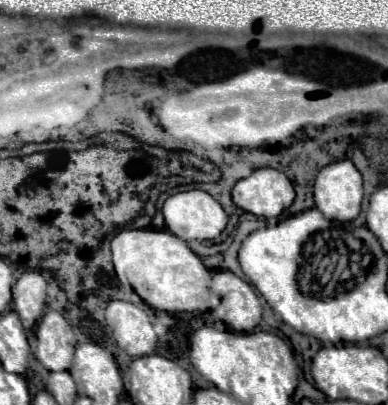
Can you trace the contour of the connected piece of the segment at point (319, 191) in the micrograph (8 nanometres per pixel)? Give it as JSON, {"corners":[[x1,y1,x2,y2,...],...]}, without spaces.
{"corners":[[350,160,322,168,314,182,316,208,338,222,352,222,360,214,362,176]]}

